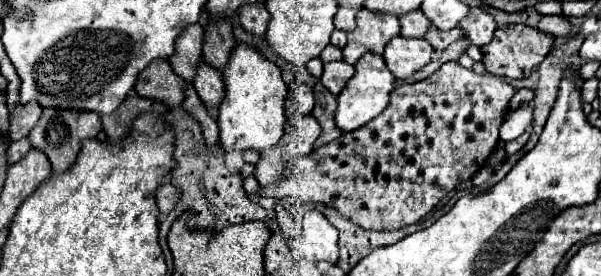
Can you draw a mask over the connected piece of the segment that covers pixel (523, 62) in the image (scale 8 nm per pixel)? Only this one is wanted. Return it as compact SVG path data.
M510 24L506 28L498 28L492 42L488 42L480 48L482 56L484 56L482 64L486 66L486 70L490 74L508 76L508 78L524 78L532 72L532 68L536 68L544 60L544 56L552 48L552 42L554 42L552 34L544 34L544 32L524 26L524 24Z

